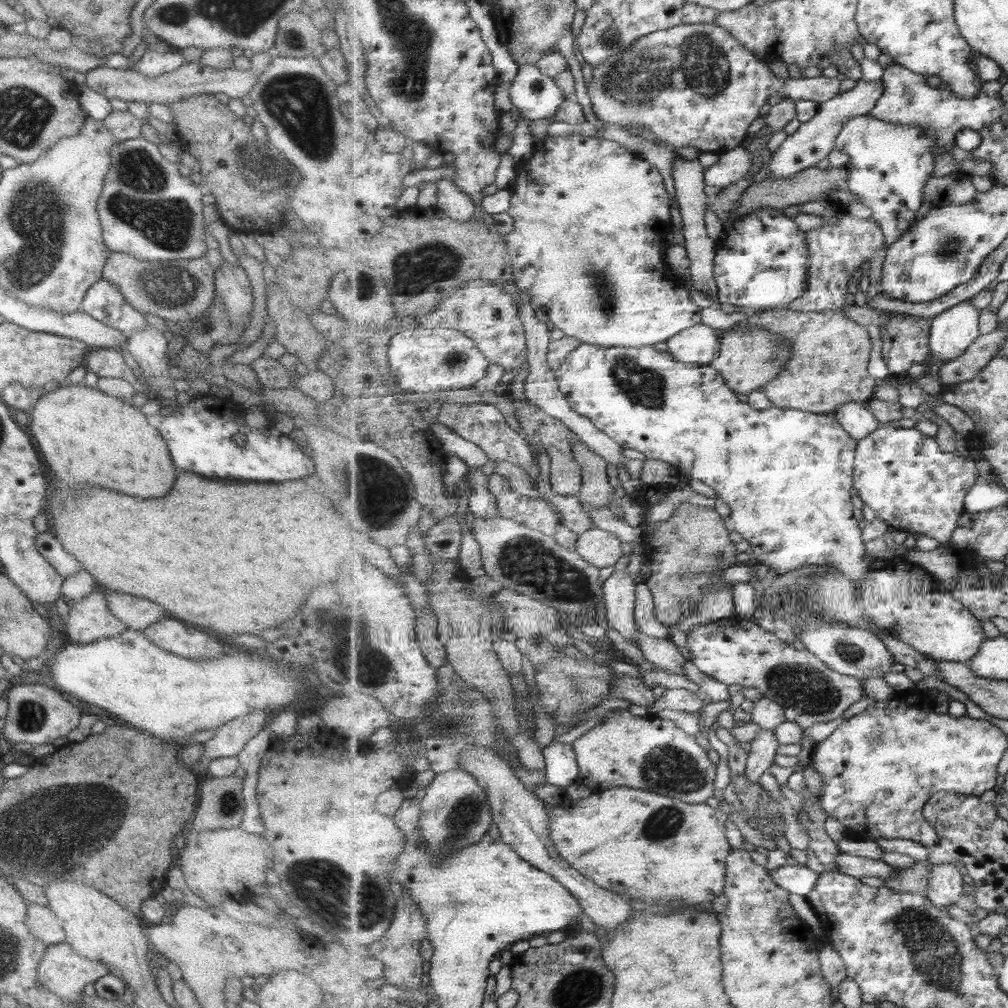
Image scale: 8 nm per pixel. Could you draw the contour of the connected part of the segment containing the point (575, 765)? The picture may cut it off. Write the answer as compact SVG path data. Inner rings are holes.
M552 742L544 750L550 784L562 788L575 787L580 778L580 763L573 744Z

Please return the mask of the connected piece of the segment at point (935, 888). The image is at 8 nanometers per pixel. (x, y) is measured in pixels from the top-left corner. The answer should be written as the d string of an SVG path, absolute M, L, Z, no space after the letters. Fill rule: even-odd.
M934 863L934 872L930 875L930 886L926 892L940 909L957 904L964 895L966 880L957 863Z

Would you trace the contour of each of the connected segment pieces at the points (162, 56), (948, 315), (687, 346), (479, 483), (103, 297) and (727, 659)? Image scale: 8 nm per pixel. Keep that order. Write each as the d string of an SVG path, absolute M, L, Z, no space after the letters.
M177 48L168 51L146 51L133 69L146 76L160 76L166 72L179 69L186 62L182 52Z
M966 300L934 317L931 346L933 356L938 359L933 361L944 360L948 363L966 354L982 336L981 318L982 308L974 306L972 300Z
M702 323L672 338L668 351L680 362L708 366L721 357L723 338L720 330Z
M482 466L476 469L470 469L469 481L471 483L472 496L470 497L470 510L473 516L478 518L496 518L500 516L498 510L498 500L490 490L490 480L482 470Z
M104 278L94 283L86 291L81 310L92 316L92 318L103 322L106 327L121 331L127 338L134 332L139 332L148 326L146 315L134 309L134 307L124 299L118 287L114 285L114 283L110 283L110 281L106 281Z
M736 614L727 620L696 625L690 631L688 639L691 660L705 674L729 686L740 684L745 688L758 688L767 698L777 701L786 710L789 721L798 723L803 730L810 730L816 724L841 722L846 710L850 710L856 702L867 696L864 681L833 670L833 667L828 666L808 648L799 651L794 645L778 638L775 633L764 630L754 619L744 619Z

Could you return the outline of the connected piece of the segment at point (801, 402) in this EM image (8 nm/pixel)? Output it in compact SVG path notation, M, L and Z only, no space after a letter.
M790 308L763 311L752 315L737 326L758 326L780 339L785 339L794 350L788 367L764 390L769 400L786 409L810 411L816 414L832 414L848 402L869 403L876 396L881 383L868 372L872 356L872 336L867 328L848 317L844 309L810 312Z

